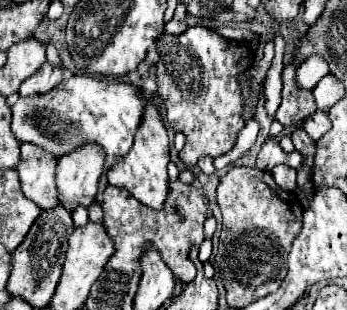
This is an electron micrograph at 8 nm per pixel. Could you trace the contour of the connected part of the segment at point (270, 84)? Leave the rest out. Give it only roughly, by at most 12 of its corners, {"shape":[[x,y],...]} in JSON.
{"shape":[[275,35],[275,59],[265,79],[265,109],[281,103],[285,37]]}

